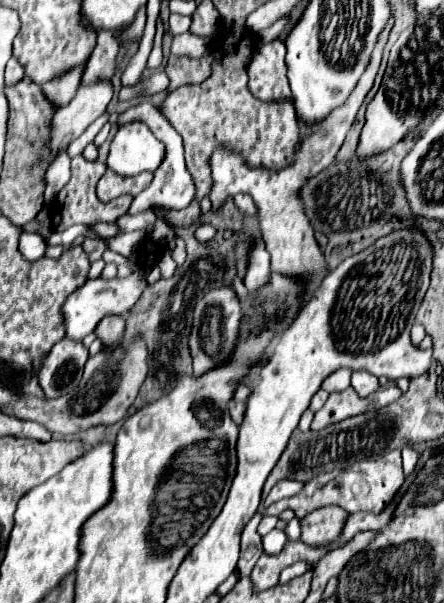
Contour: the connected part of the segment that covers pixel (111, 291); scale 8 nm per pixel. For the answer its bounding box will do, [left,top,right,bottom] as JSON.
[63,272,147,342]

